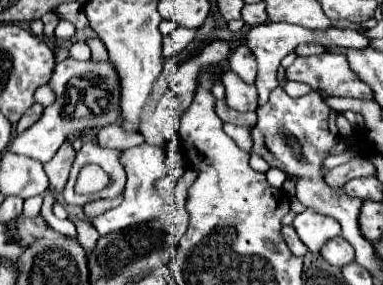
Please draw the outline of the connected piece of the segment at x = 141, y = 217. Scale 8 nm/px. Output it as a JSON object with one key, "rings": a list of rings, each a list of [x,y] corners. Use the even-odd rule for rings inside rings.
{"rings":[[[144,143],[140,146],[123,150],[122,154],[120,154],[120,162],[124,166],[127,175],[124,200],[122,200],[120,206],[104,212],[98,218],[92,218],[92,224],[100,234],[110,234],[110,232],[118,232],[118,230],[124,230],[124,228],[130,228],[130,226],[136,226],[136,224],[156,220],[156,218],[164,216],[166,210],[168,210],[166,202],[160,198],[160,194],[156,190],[156,180],[164,178],[166,172],[168,172],[166,150],[160,146]]]}

